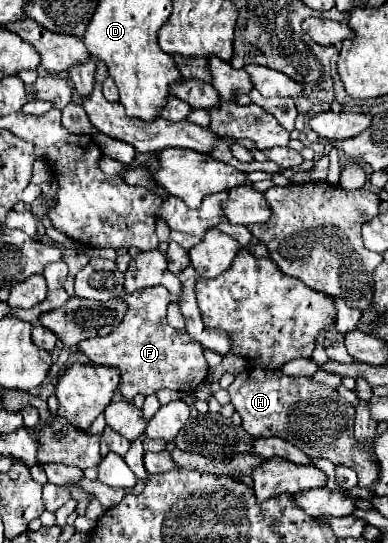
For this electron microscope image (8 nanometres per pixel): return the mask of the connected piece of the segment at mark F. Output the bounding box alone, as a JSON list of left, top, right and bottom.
[78,287,208,399]

